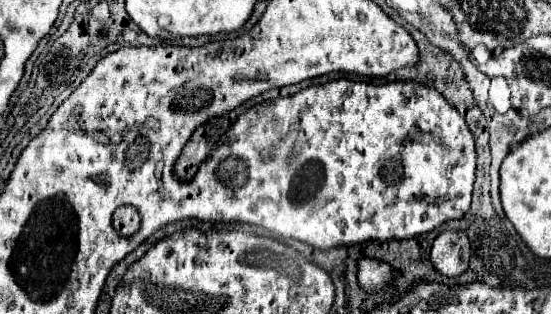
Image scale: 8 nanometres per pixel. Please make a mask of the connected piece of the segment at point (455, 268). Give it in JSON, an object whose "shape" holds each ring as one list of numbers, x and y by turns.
{"shape":[[446,229,436,237,432,261,440,273,448,277,458,277,462,271,466,271,468,257,470,257,470,241,464,231]]}

